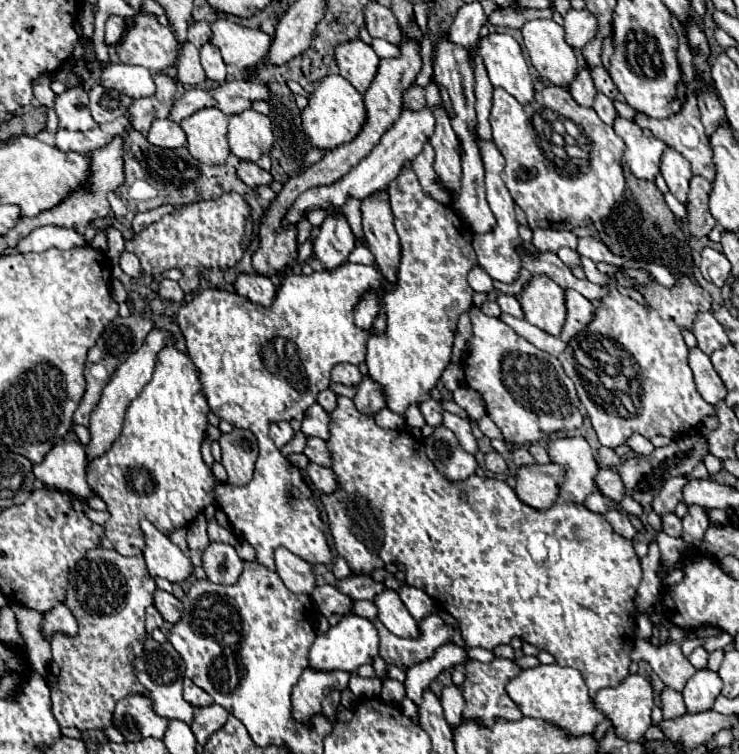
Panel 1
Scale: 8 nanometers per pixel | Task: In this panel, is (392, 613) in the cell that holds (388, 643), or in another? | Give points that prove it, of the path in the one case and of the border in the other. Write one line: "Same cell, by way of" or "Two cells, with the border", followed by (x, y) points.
Two cells, with the border (377, 618), (381, 620), (381, 623), (393, 635), (404, 638), (419, 636), (418, 620)

